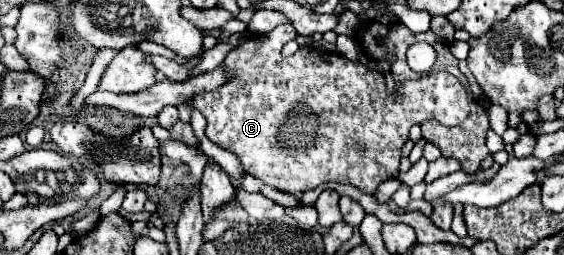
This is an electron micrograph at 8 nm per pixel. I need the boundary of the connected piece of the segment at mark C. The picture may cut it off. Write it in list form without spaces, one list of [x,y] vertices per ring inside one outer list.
[[[281,23],[277,25],[271,33],[263,35],[263,37],[247,37],[243,39],[241,45],[237,45],[223,61],[223,71],[227,71],[231,77],[227,79],[227,83],[223,83],[221,87],[213,89],[213,91],[203,91],[203,93],[197,93],[193,99],[195,107],[205,115],[207,119],[207,129],[205,129],[205,135],[215,143],[219,145],[221,149],[227,149],[231,151],[233,155],[239,157],[241,165],[243,165],[243,171],[247,175],[253,175],[257,177],[259,181],[275,187],[277,191],[283,191],[283,193],[289,193],[293,197],[301,197],[305,191],[311,191],[315,189],[317,185],[321,183],[329,183],[329,181],[335,181],[335,183],[351,183],[355,185],[357,189],[361,189],[363,193],[375,193],[377,187],[395,177],[399,173],[399,159],[401,159],[401,147],[405,145],[405,141],[409,139],[409,129],[413,125],[421,125],[425,121],[437,121],[441,125],[447,125],[447,127],[453,127],[453,125],[461,125],[463,119],[469,115],[469,99],[467,99],[467,91],[463,89],[463,85],[447,71],[439,71],[439,73],[429,73],[417,81],[409,81],[409,83],[403,83],[403,85],[397,85],[397,93],[391,95],[387,89],[385,89],[385,79],[379,71],[371,71],[367,69],[363,63],[359,61],[347,61],[347,59],[341,59],[341,55],[336,53],[327,53],[318,51],[317,49],[310,47],[300,47],[299,51],[291,57],[281,57],[281,47],[291,41],[295,37],[295,29],[289,25],[289,23]]]

